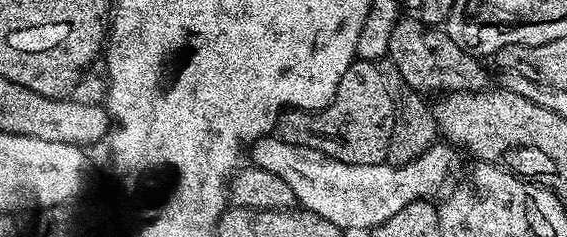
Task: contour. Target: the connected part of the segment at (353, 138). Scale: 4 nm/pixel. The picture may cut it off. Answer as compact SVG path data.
M355 61L347 73L343 73L343 81L339 81L335 97L324 109L316 113L290 110L278 122L276 134L287 142L314 147L339 161L355 165L386 162L391 133L397 120L397 104L394 92L389 92L389 83L379 67L376 62Z

